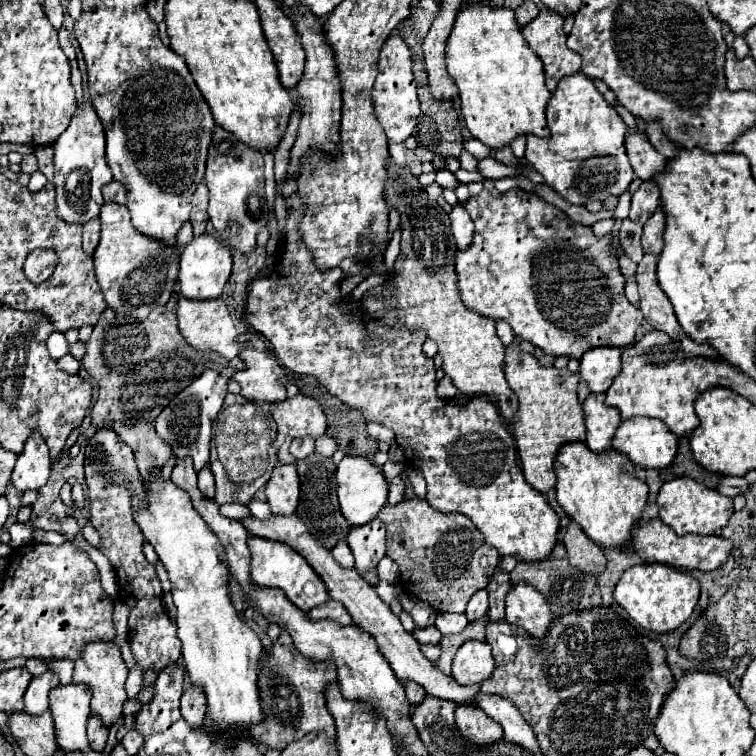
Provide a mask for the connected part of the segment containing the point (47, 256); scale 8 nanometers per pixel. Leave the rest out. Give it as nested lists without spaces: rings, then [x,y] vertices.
[[[36,249],[28,255],[24,263],[24,273],[30,281],[42,283],[42,279],[48,279],[56,265],[56,253],[48,249]]]

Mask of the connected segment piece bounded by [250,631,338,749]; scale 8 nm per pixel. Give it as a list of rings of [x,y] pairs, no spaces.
[[[282,631],[272,653],[268,653],[264,671],[260,671],[260,699],[264,703],[266,721],[260,727],[252,727],[250,737],[268,749],[286,747],[308,733],[326,733],[326,737],[334,741],[336,731],[332,715],[326,709],[326,689],[332,681],[336,683],[336,677],[338,675],[332,663],[328,663],[328,667],[316,667],[316,663],[304,659],[304,655],[296,651],[290,635]]]

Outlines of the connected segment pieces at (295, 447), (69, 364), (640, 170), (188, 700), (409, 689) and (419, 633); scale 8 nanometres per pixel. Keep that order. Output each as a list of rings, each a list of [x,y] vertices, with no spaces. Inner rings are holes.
[[[294,439],[290,445],[290,455],[296,461],[308,457],[312,451],[314,451],[314,439]]]
[[[64,355],[60,361],[58,361],[58,367],[70,375],[76,375],[78,369],[80,369],[80,363],[72,357],[72,355]]]
[[[628,129],[626,135],[626,153],[634,173],[640,179],[652,179],[660,167],[664,167],[664,155],[660,155],[650,143],[648,137],[640,129]]]
[[[190,687],[182,695],[180,711],[190,727],[196,727],[196,729],[202,727],[202,723],[204,723],[204,695],[200,695],[200,691],[192,691],[192,687]]]
[[[406,681],[404,689],[406,689],[406,695],[408,695],[408,701],[410,701],[412,705],[420,703],[420,701],[422,701],[422,697],[426,695],[426,693],[424,693],[424,689],[422,689],[420,685],[416,685],[414,681]]]
[[[416,627],[416,635],[414,635],[420,643],[440,643],[440,631],[436,627],[426,627],[426,629],[420,629]]]

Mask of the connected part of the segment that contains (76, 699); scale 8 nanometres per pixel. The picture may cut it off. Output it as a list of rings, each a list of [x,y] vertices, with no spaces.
[[[58,685],[50,691],[50,713],[60,749],[82,751],[84,755],[92,751],[86,741],[90,701],[92,691],[84,685]]]

